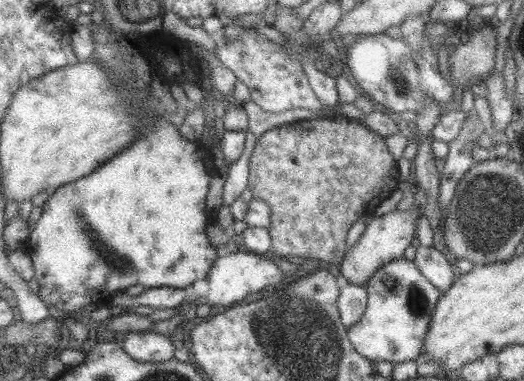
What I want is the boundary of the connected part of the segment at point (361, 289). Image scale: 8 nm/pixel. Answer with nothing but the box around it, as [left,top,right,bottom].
[337,283,367,328]

